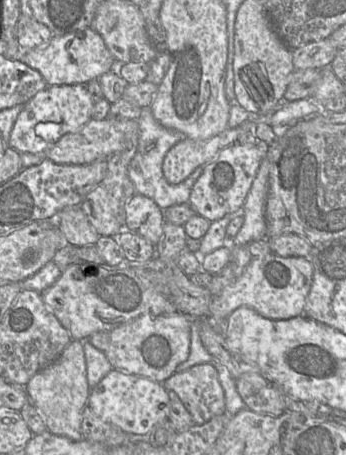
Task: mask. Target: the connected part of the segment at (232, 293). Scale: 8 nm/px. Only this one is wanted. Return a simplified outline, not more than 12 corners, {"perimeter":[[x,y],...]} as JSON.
{"perimeter":[[253,257],[213,296],[209,319],[250,307],[271,320],[304,315],[306,257]]}

